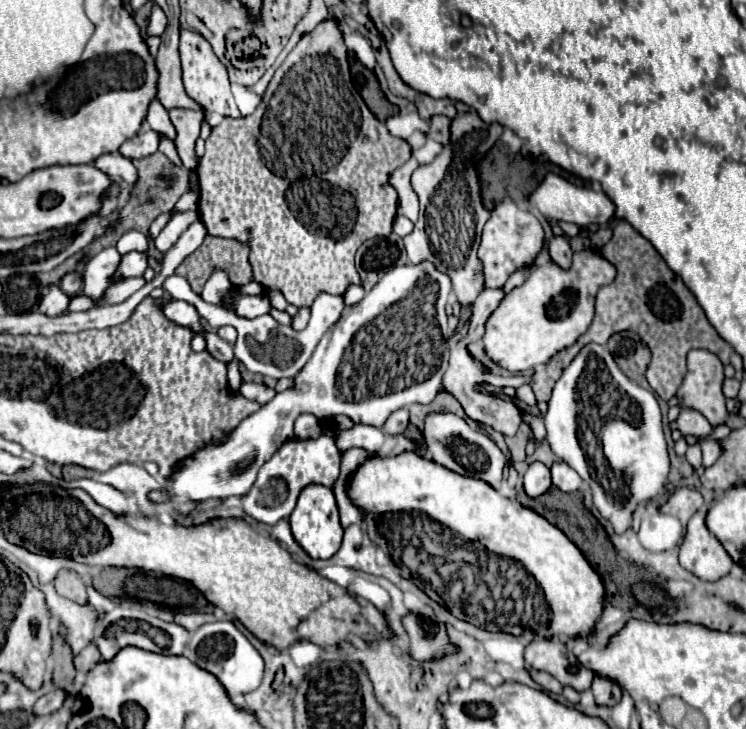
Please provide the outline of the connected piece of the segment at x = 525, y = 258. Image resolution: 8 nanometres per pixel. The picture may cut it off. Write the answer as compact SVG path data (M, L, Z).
M504 200L496 204L490 220L484 226L482 244L478 248L478 258L484 264L486 288L504 286L504 282L514 270L532 264L534 256L540 252L542 246L544 246L544 230L530 212L518 208L512 200Z

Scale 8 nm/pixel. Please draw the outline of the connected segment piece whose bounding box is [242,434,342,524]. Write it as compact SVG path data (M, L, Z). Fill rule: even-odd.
M320 434L314 440L286 440L278 452L262 466L250 494L242 498L244 512L262 524L276 524L278 520L288 518L300 492L308 484L324 484L328 488L334 486L340 474L340 456L342 454L336 448L336 440L330 434Z

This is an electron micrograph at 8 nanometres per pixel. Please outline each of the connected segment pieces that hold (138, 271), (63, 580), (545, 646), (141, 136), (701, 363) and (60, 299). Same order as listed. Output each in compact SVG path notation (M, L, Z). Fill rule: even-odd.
M140 252L124 254L120 260L120 268L116 268L116 282L126 280L126 278L134 278L134 276L142 276L146 268L148 268L146 254L140 254Z
M60 570L58 576L54 578L54 586L56 586L58 594L62 594L78 604L86 602L86 588L74 570Z
M540 640L526 648L526 662L534 670L550 672L562 686L572 686L578 692L590 688L594 672L580 666L566 650L562 640Z
M144 130L144 132L138 132L136 136L132 136L130 140L126 140L122 146L120 146L120 154L134 160L134 158L144 158L144 156L150 156L156 152L158 148L158 132L154 130Z
M704 350L688 352L688 376L684 396L694 398L694 410L702 412L710 424L726 424L726 396L722 394L724 368L716 354Z
M50 284L48 286L48 294L42 296L38 308L46 316L58 316L58 314L64 314L66 312L68 302L70 302L70 298L58 288L58 284Z

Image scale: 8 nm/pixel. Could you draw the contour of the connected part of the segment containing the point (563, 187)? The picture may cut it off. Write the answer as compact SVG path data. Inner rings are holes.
M548 174L542 184L536 188L536 192L530 196L532 204L544 214L546 220L564 220L564 222L574 222L578 226L588 226L588 224L606 224L614 218L616 206L604 192L596 192L592 188L578 188L564 180L562 176Z

